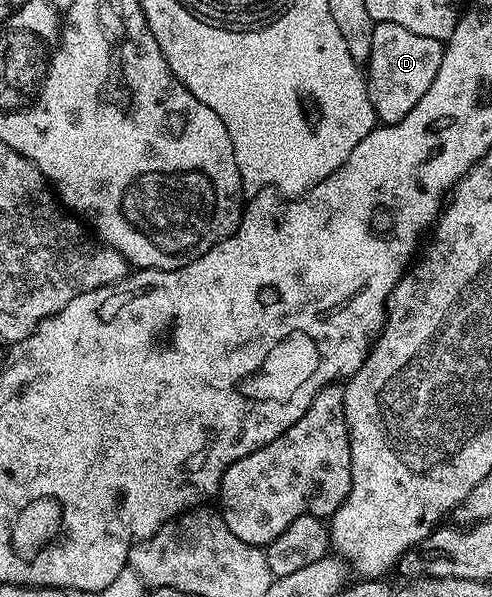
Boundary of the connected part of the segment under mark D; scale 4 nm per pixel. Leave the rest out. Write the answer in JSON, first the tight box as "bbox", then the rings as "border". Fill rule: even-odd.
{"bbox":[367,23,445,124],"border":[[[374,23],[371,33],[371,53],[367,60],[367,90],[369,100],[382,124],[398,123],[419,105],[423,93],[431,89],[445,52],[442,40],[419,37],[403,25]]]}

